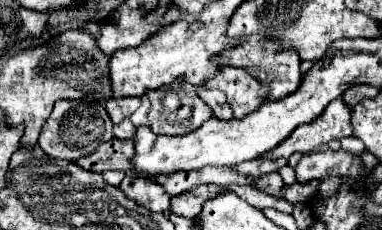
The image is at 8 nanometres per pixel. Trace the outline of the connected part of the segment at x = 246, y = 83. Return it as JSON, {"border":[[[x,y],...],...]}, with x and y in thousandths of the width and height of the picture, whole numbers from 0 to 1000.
{"border":[[[607,287],[571,304],[529,374],[581,391],[597,426],[613,513],[639,513],[644,496],[665,487],[696,426],[696,383],[675,365],[675,348],[665,348],[644,304],[607,296]]]}

